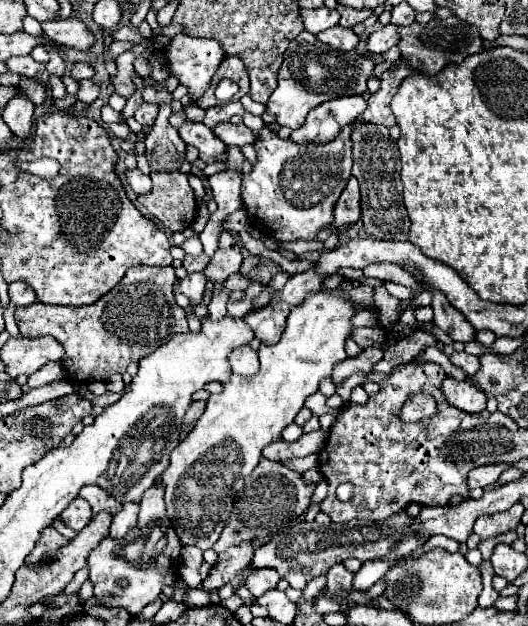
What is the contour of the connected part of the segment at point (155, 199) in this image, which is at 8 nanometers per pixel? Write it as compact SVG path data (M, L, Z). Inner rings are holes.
M181 171L173 173L151 173L153 189L137 195L137 201L151 213L167 233L183 231L195 221L195 193L189 187L187 175Z

